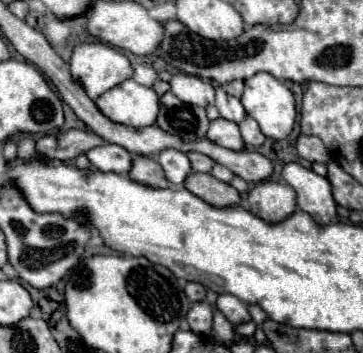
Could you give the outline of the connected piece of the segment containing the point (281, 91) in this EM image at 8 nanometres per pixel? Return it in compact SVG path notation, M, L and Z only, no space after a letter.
M256 73L244 83L246 87L240 101L246 113L258 121L266 137L284 139L296 121L292 91L268 73Z

